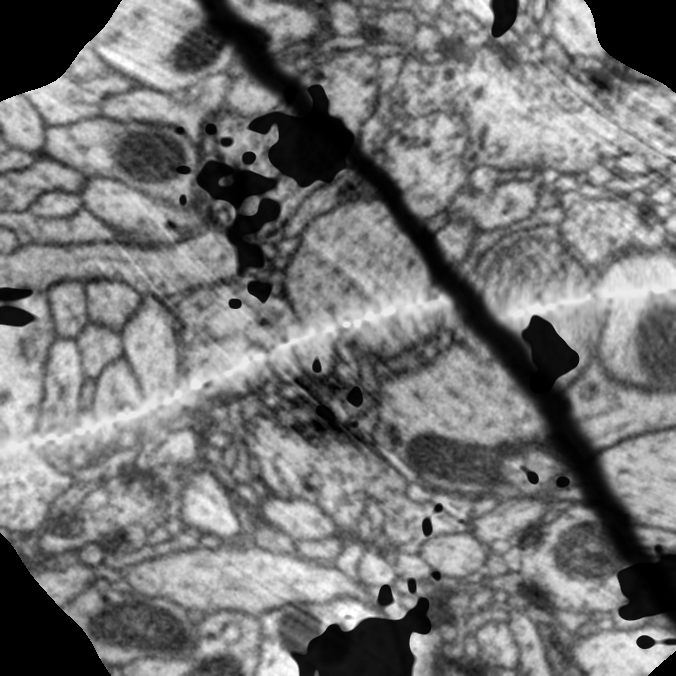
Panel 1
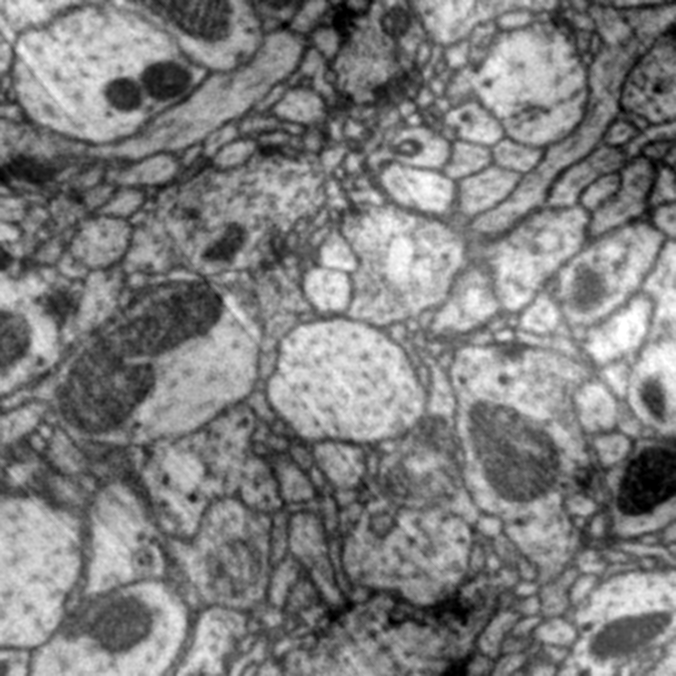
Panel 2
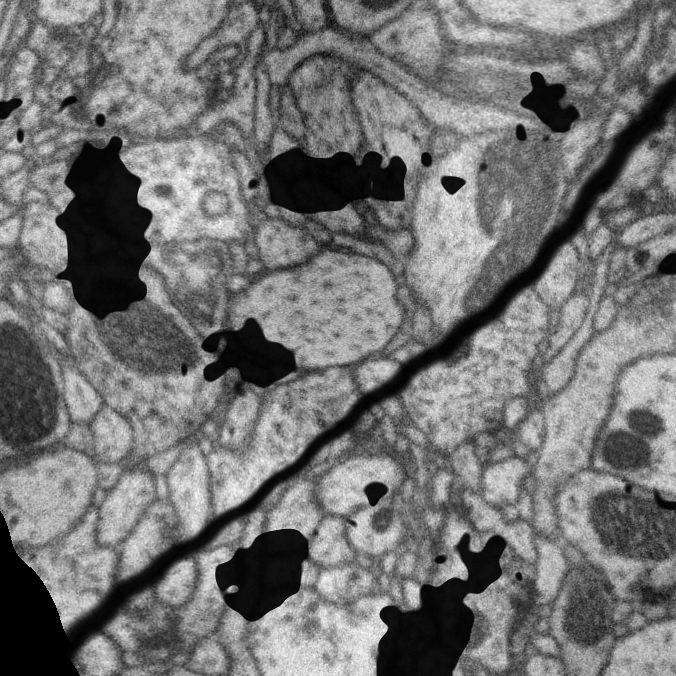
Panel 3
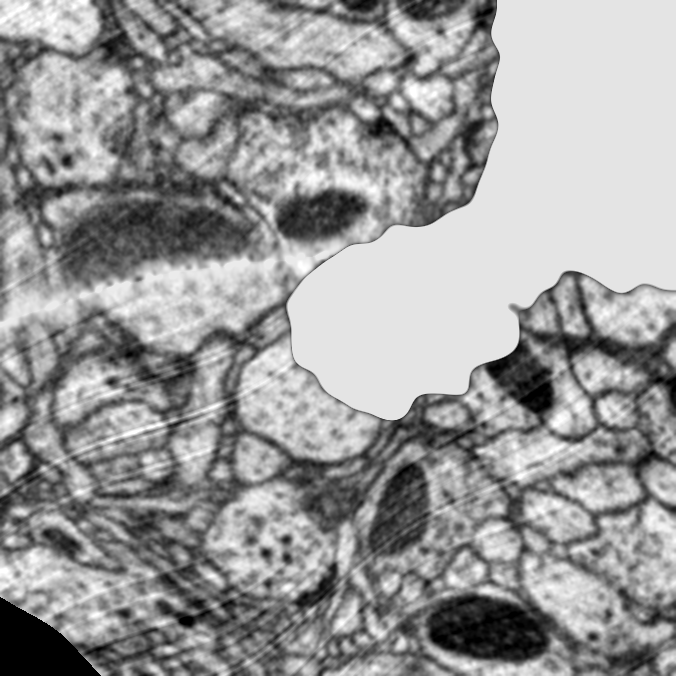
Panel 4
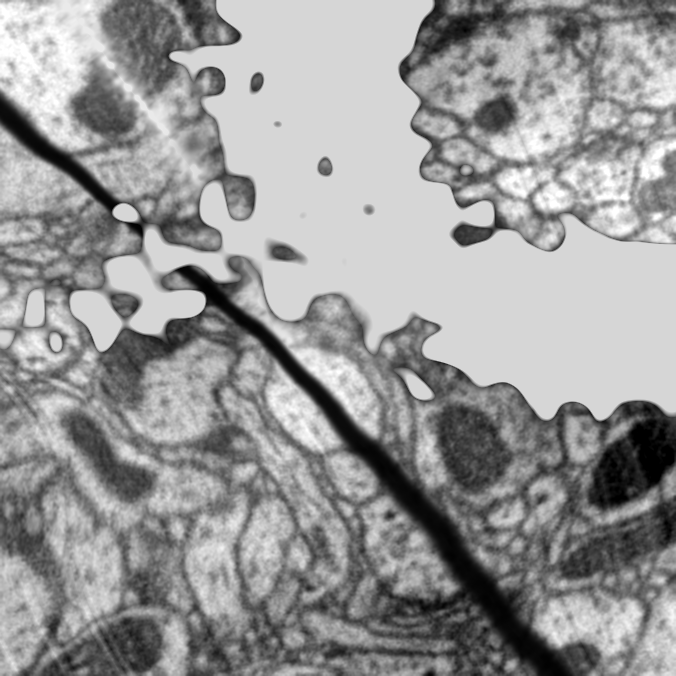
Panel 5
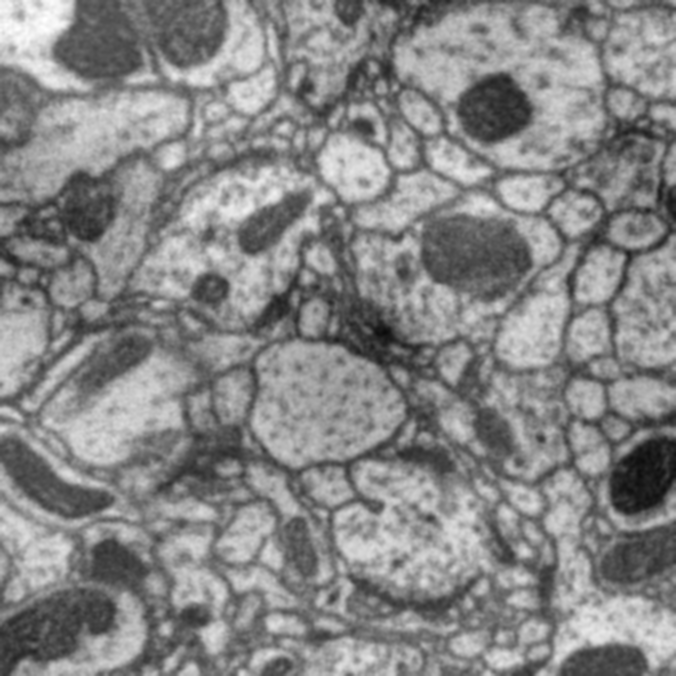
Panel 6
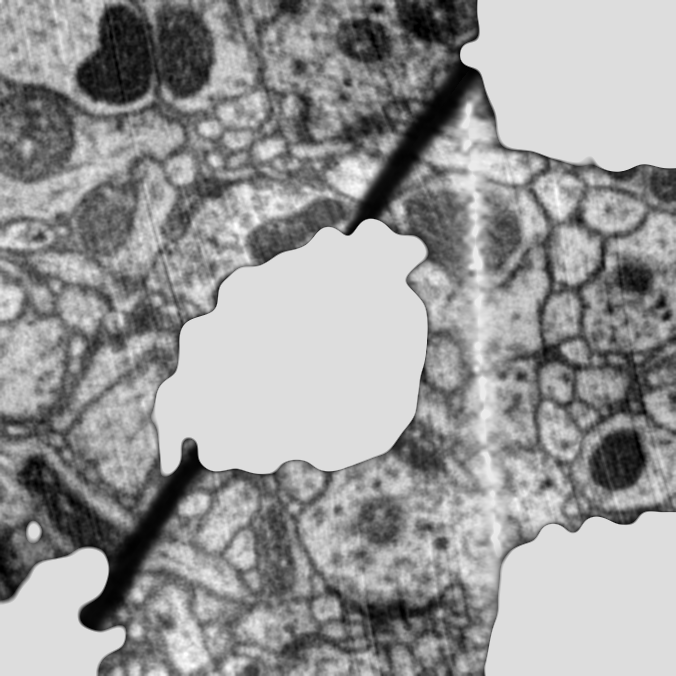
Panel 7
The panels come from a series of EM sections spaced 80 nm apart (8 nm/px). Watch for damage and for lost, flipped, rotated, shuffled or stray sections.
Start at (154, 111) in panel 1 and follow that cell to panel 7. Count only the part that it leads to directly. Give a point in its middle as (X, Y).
(561, 314)

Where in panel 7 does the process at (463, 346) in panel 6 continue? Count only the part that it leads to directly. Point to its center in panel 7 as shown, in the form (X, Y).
(441, 361)

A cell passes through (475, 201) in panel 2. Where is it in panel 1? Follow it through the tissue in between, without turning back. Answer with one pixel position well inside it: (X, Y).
(114, 302)

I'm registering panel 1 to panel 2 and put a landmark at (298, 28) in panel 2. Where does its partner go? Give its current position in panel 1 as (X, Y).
(163, 587)

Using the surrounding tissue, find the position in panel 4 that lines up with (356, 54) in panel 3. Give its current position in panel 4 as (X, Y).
(50, 403)

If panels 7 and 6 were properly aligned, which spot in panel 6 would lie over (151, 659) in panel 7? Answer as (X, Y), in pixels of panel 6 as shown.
(174, 653)

